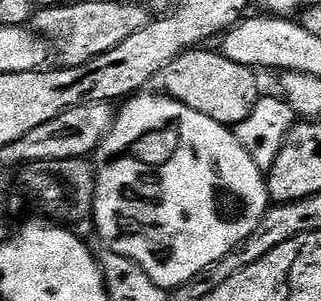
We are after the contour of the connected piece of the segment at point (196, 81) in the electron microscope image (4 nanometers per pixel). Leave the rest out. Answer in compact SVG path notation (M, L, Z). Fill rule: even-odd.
M206 49L188 50L166 67L165 94L188 105L188 109L196 109L196 113L204 113L204 117L212 117L212 121L223 123L231 129L237 128L238 123L250 115L250 110L258 104L260 98L258 79L254 76L257 75L255 68L228 61L221 50L202 50Z

